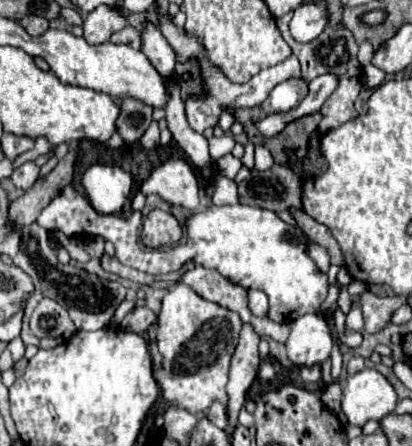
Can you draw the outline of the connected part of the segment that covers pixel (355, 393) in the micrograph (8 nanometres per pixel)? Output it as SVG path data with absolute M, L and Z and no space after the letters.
M362 369L346 379L342 411L352 425L362 427L370 419L380 421L388 413L394 413L396 403L394 387L376 369Z

